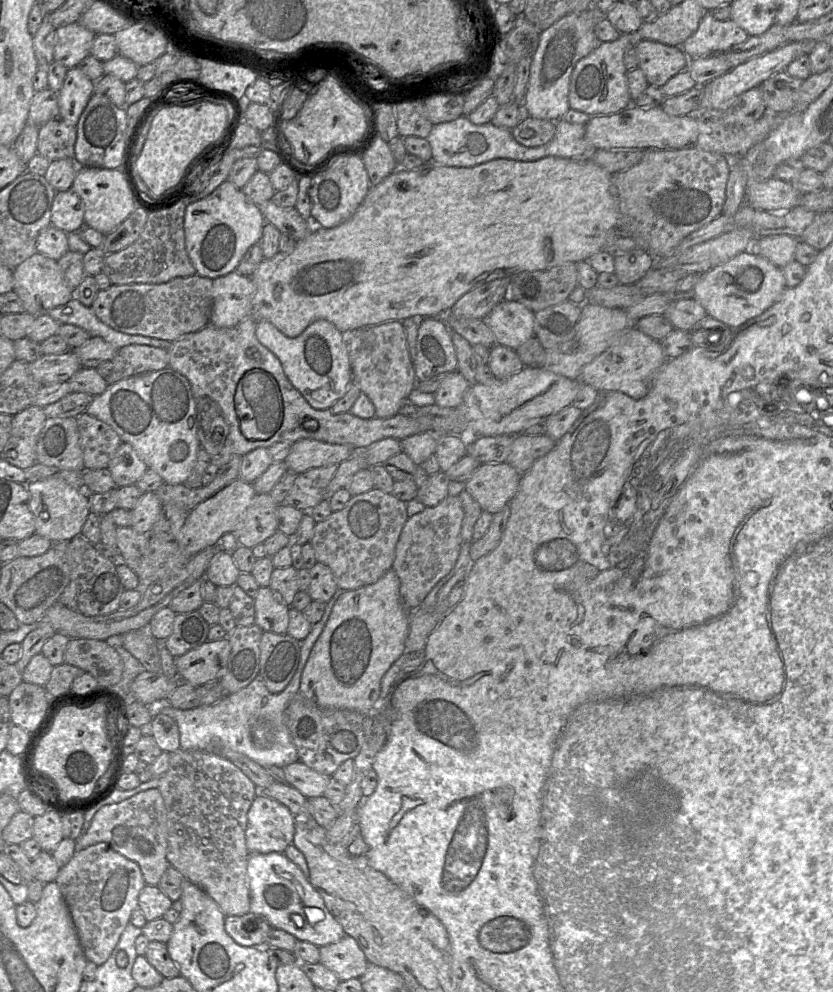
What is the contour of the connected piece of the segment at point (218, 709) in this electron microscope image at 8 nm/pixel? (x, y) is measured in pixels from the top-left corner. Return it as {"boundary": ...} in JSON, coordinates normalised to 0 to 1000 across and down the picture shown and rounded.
{"boundary":[[[406,592],[402,599],[391,609],[387,624],[375,631],[372,638],[361,651],[360,666],[357,675],[345,693],[339,698],[327,700],[319,693],[316,681],[311,678],[298,692],[283,699],[268,703],[265,706],[253,711],[217,716],[203,711],[200,706],[191,706],[196,711],[188,712],[188,718],[208,724],[214,731],[216,739],[216,755],[241,756],[264,761],[264,755],[267,753],[276,753],[279,756],[298,762],[317,774],[323,774],[324,772],[342,773],[347,770],[359,768],[359,760],[352,749],[345,751],[330,749],[324,754],[307,753],[301,743],[301,732],[310,723],[317,723],[325,726],[331,731],[333,736],[337,735],[339,730],[342,730],[341,718],[351,704],[359,698],[363,677],[373,655],[385,640],[396,622],[401,609],[414,596],[417,595],[411,595],[411,593]]]}

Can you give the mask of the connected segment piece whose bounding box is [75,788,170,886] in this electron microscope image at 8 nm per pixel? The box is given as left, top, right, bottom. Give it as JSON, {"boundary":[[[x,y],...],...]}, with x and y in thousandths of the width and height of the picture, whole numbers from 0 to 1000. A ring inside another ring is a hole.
{"boundary":[[[191,795],[170,797],[143,809],[122,814],[103,840],[90,847],[91,858],[120,849],[131,851],[139,859],[164,870],[176,892],[190,892],[204,874],[200,866],[202,823]]]}

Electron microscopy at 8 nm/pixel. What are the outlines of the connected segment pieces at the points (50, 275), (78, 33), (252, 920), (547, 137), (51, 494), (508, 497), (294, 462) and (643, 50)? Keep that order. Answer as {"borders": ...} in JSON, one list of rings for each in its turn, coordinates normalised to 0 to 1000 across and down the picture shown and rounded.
{"borders":[[[[47,254],[16,272],[16,281],[16,293],[25,301],[30,315],[42,320],[89,299],[70,263]]],[[[95,22],[67,28],[65,61],[82,70],[92,66],[109,54],[115,34]]],[[[301,918],[270,925],[271,940],[289,954],[319,955],[325,936],[327,933],[318,924]]],[[[635,117],[613,130],[613,134],[625,146],[646,148],[660,143],[666,136],[666,131],[667,122]]],[[[70,482],[31,487],[36,498],[36,513],[41,521],[42,537],[62,546],[83,545],[96,539],[98,531],[108,517],[106,497]]],[[[609,466],[582,467],[570,474],[558,486],[561,495],[577,510],[581,516],[595,518],[610,510],[622,495],[625,479]]],[[[367,442],[351,448],[341,466],[346,471],[346,475],[363,478],[375,472],[407,469],[426,456],[432,455],[426,455],[417,449],[395,448]]],[[[771,40],[762,46],[766,68],[780,86],[794,88],[804,79],[826,69],[828,59],[819,47],[784,40]]]]}

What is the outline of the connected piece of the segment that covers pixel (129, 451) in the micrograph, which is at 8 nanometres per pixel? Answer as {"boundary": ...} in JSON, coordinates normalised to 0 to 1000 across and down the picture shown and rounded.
{"boundary":[[[146,447],[131,465],[131,474],[139,491],[162,489],[178,470],[154,447]]]}

